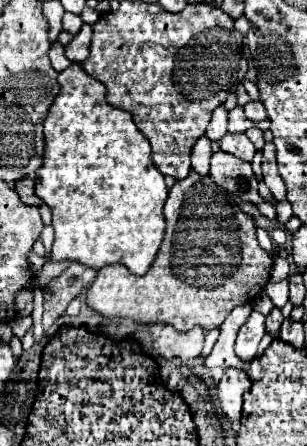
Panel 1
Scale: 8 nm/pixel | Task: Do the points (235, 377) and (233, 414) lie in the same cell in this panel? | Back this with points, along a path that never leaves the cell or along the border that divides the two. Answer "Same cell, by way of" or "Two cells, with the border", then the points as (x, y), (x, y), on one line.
Same cell, by way of (234, 407)

